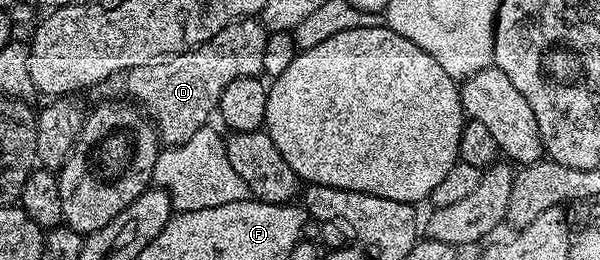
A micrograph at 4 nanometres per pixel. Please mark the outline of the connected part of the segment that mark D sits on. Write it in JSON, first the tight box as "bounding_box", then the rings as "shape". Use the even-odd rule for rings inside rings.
{"bounding_box":[95,17,267,147],"shape":[[[242,17],[239,21],[227,23],[219,35],[185,53],[174,53],[150,65],[116,73],[96,86],[95,93],[101,99],[128,99],[140,103],[159,134],[160,144],[165,147],[182,145],[195,135],[195,131],[210,124],[209,116],[217,113],[217,104],[223,91],[227,91],[227,83],[240,77],[261,77],[264,74],[266,38],[267,30],[260,20]]]}

